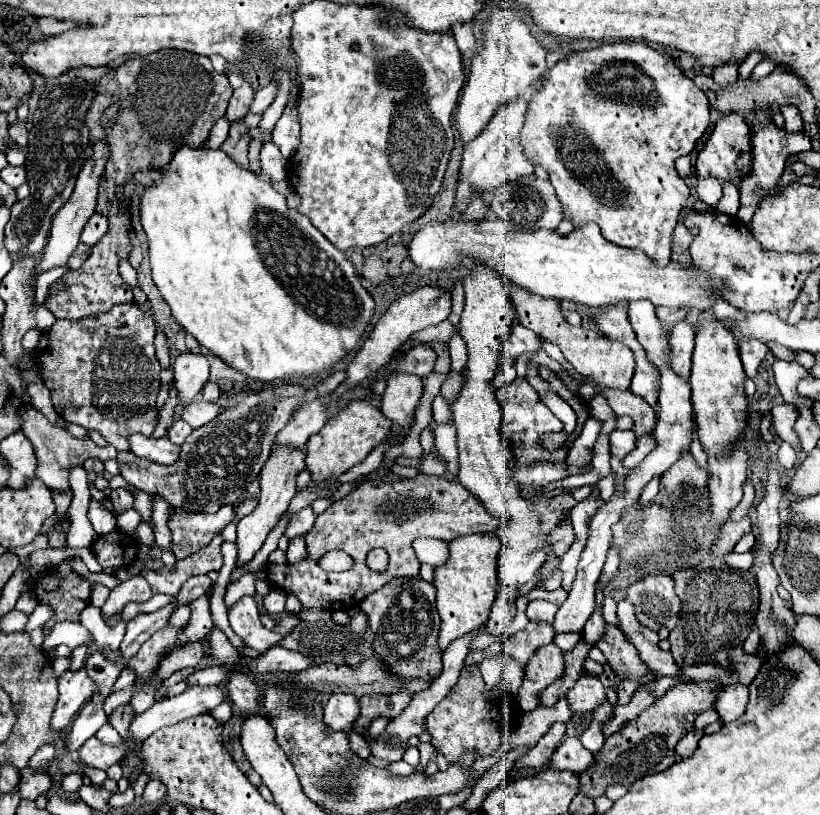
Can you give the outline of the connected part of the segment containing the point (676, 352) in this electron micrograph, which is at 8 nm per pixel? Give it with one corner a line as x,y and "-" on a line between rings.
680,320
672,328
672,368
678,376
690,376
692,350
694,350
694,326
690,320

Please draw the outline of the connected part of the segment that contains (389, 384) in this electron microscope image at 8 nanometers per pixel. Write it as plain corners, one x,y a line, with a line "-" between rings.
392,374
392,378
386,378
386,390
382,394
382,412
394,422
390,436
398,436
400,430
408,434
406,426
414,414
420,396
422,396
420,376

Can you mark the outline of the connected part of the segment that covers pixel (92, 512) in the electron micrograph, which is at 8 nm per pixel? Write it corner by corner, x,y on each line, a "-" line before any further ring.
92,500
90,504
90,510
88,510
88,518
96,530
98,536
104,536
104,534
110,534
114,528
116,528
116,518
96,500

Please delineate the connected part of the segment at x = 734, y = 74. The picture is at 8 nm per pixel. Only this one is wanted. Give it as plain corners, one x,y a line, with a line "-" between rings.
730,60
730,62
726,62
726,64
720,64
720,66
716,66
714,70
712,70
712,78
714,78
714,82
718,84
718,86
728,86
728,84
732,84
732,82
736,82
738,80
738,68
740,68
740,62
738,60

